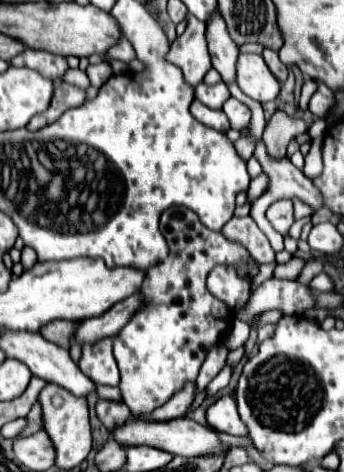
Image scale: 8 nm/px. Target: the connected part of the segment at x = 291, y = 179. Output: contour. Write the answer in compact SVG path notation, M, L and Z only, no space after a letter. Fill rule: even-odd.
M259 140L257 142L257 148L255 148L255 156L257 156L257 160L261 162L261 166L263 166L263 170L269 174L269 188L267 188L267 192L251 206L251 218L257 222L257 226L265 232L265 236L269 238L269 242L271 242L271 246L273 246L273 250L275 252L281 252L283 250L283 238L281 238L281 234L279 232L275 232L273 230L273 226L269 224L269 220L265 218L265 210L269 208L269 204L271 202L275 202L275 200L281 200L281 198L297 198L297 200L301 200L301 202L305 202L305 204L309 204L315 212L323 206L323 196L321 196L321 192L317 190L317 186L309 180L309 178L305 178L303 176L303 172L299 170L299 168L295 168L293 164L291 164L291 160L289 158L283 158L283 160L271 160L269 156L267 156L267 152L265 152L265 144L263 144L263 140Z

